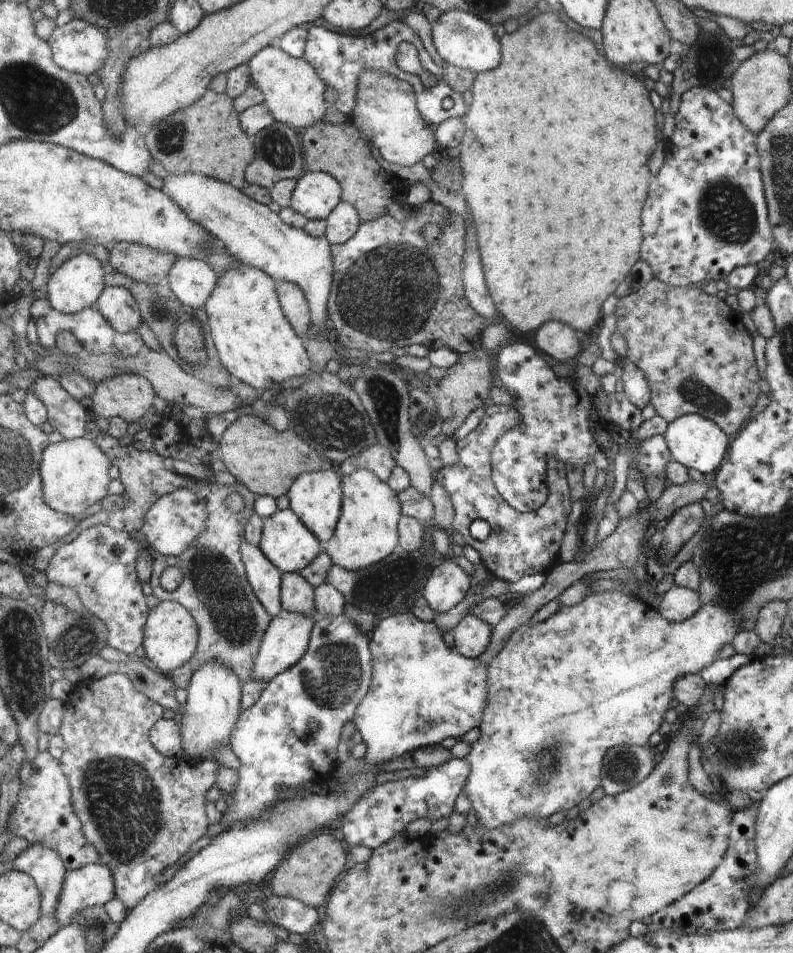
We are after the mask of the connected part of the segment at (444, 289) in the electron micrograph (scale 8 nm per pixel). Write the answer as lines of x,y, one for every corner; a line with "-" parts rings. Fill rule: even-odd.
454,213
452,220
442,224
443,236
438,242
430,244
422,234
416,232
406,232
394,217
389,214
371,221
361,221
356,234
339,245
330,245
331,255
334,259
334,280
332,281
330,297
327,302
327,318
333,327
333,332
336,334
336,340
342,344
342,347
356,348
366,350
366,352
386,352
392,346
400,346
400,348
410,345
424,345
427,349
441,349
442,347
453,350
454,353
467,353
477,349
480,342
480,332
488,325
497,324
495,321
490,322
478,312
472,310
471,303
466,295
466,288
463,286
463,261
464,252
464,219
458,213

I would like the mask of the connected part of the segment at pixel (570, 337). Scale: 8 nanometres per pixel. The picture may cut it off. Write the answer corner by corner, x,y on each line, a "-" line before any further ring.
548,322
542,328
536,330
534,344
541,353
548,354
555,363
564,363
572,360
580,345
576,332
571,326
566,326
562,322

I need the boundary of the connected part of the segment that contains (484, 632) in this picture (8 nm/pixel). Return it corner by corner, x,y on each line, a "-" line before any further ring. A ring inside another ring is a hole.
466,615
453,628
455,647
461,655
478,659
487,650
493,636
492,626
476,615

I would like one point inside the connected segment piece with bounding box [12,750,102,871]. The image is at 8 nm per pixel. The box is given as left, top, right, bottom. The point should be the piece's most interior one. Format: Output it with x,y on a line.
46,814

